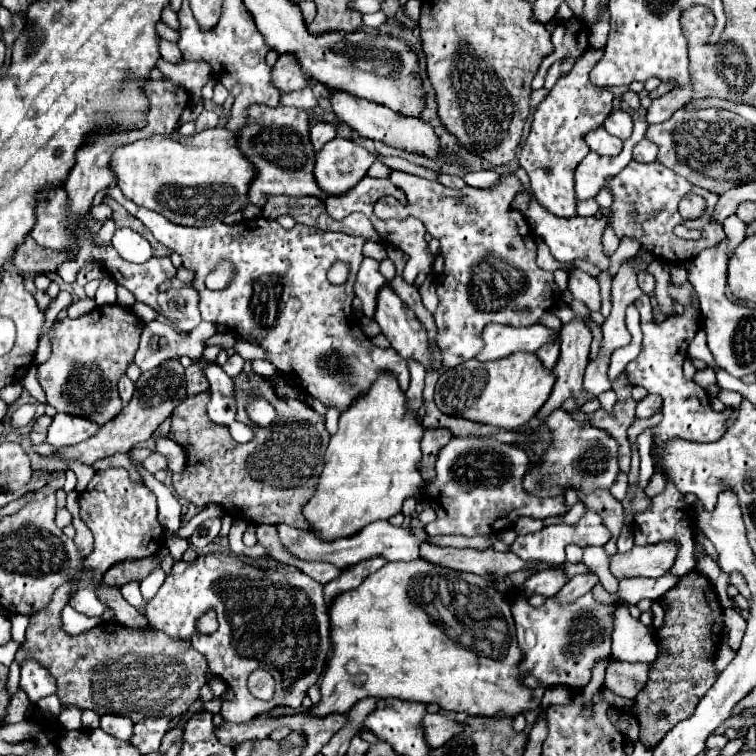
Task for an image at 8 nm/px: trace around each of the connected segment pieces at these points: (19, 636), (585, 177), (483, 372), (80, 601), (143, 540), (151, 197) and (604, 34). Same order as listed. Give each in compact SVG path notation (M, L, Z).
M10 615L8 619L10 619L10 623L12 623L12 641L16 641L18 645L22 645L22 641L24 641L24 631L26 631L26 625L28 625L28 617Z
M634 121L634 133L628 141L624 141L624 149L616 157L602 157L590 151L582 159L574 175L578 199L594 199L606 187L606 181L616 177L632 161L632 149L640 139L646 137L646 129L648 129L646 121Z
M512 353L510 357L486 363L470 359L458 367L446 369L440 375L434 401L440 411L452 415L456 411L462 411L460 415L470 421L504 429L518 429L526 425L548 401L554 381L554 373L540 363L536 353Z
M82 585L70 599L70 605L78 611L84 613L86 617L100 617L106 609L106 605L96 597L96 587L92 585Z
M126 469L96 471L86 491L80 495L80 519L94 533L94 551L86 557L82 569L92 569L92 585L104 577L104 573L122 561L152 557L164 543L164 529L158 523L156 495L140 483L132 483Z
M206 129L192 137L184 135L154 135L152 139L142 139L124 147L118 147L112 155L112 171L116 175L118 187L124 195L142 205L164 215L168 221L188 227L206 227L222 221L228 213L236 213L248 205L248 187L256 177L256 169L250 159L238 149L238 135L228 129Z
M608 9L602 13L602 21L596 21L594 25L590 25L590 47L594 49L604 49L606 47L606 41L608 41L608 31L610 31L610 25L608 25Z

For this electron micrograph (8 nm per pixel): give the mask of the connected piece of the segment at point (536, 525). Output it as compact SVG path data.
M520 519L516 525L514 525L514 531L516 531L516 535L528 535L528 533L532 533L532 531L540 531L544 525L542 525L542 521L540 519Z

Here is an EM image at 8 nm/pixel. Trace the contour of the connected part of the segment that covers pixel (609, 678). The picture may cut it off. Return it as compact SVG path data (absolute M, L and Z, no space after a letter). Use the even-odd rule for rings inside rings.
M610 663L606 669L606 687L626 699L634 699L648 681L650 665L646 663Z

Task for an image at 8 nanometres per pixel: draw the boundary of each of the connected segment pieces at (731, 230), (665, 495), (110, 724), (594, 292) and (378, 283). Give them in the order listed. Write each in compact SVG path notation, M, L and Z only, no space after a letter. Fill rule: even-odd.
M730 215L724 223L724 233L726 233L726 239L728 239L728 259L732 257L734 249L742 243L744 239L744 229L746 229L746 223L740 221L736 215Z
M667 475L665 477L667 486L664 492L652 497L648 509L644 513L636 515L636 519L634 519L634 539L636 539L636 545L654 545L654 543L676 539L680 543L680 555L678 555L678 559L674 563L672 575L686 575L695 568L693 506L684 502L684 494L676 489Z
M102 715L100 717L100 729L106 731L108 735L120 739L120 741L128 741L132 737L132 721L128 717Z
M576 269L572 275L570 275L570 283L568 283L568 291L584 301L590 311L600 311L600 305L602 305L602 295L600 295L600 285L594 277L590 277L588 273Z
M364 259L362 261L362 267L358 271L358 279L356 279L356 295L362 299L362 305L364 305L364 315L374 319L374 309L376 309L376 295L378 295L378 289L390 285L386 281L386 277L380 273L378 269L378 261L374 259Z

